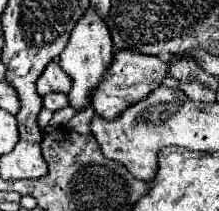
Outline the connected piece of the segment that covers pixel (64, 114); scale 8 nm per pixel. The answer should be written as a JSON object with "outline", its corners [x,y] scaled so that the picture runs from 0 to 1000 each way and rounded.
{"outline":[[[292,507],[292,517],[247,526],[247,536],[237,536],[237,564],[228,564],[228,583],[219,583],[219,602],[247,602],[247,611],[256,611],[256,602],[274,602],[274,592],[301,592],[338,536],[347,536],[347,526],[320,517],[320,507]]]}

